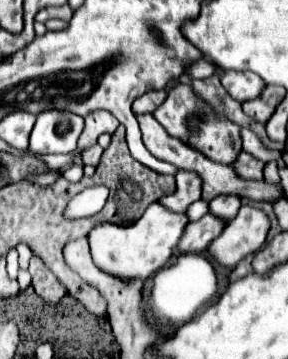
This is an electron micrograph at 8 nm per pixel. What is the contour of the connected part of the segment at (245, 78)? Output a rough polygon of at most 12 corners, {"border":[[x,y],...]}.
{"border":[[223,71],[221,85],[241,103],[265,87],[251,71]]}

